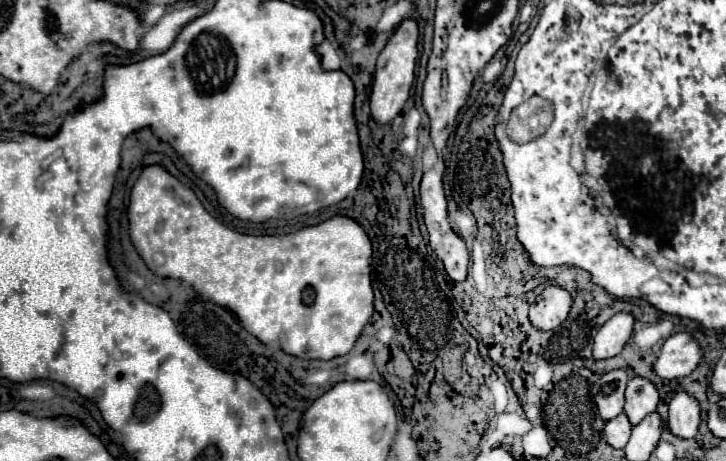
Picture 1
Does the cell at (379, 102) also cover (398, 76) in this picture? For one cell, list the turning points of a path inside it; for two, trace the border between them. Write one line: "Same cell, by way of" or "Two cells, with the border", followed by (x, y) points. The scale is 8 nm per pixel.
Same cell, by way of (384, 103)

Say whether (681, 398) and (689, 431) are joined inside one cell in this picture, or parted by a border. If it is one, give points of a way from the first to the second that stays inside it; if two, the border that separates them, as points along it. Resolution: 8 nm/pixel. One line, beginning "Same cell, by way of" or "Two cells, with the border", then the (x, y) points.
Same cell, by way of (682, 415)

